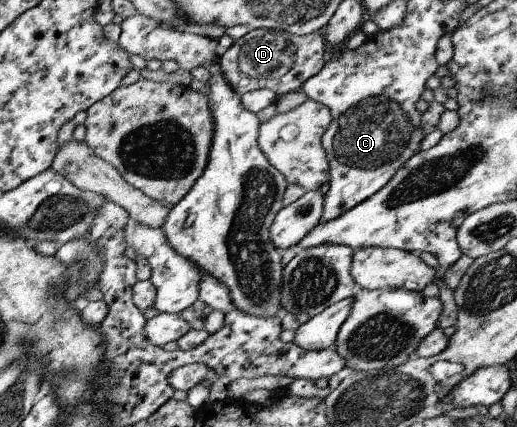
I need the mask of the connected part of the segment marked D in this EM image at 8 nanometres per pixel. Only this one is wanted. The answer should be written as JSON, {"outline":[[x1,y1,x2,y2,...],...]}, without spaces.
{"outline":[[250,29,220,54,219,73,240,98,245,92,270,89,276,96,296,91,300,85,314,76,322,67,324,40,318,32,296,36,281,30]]}

